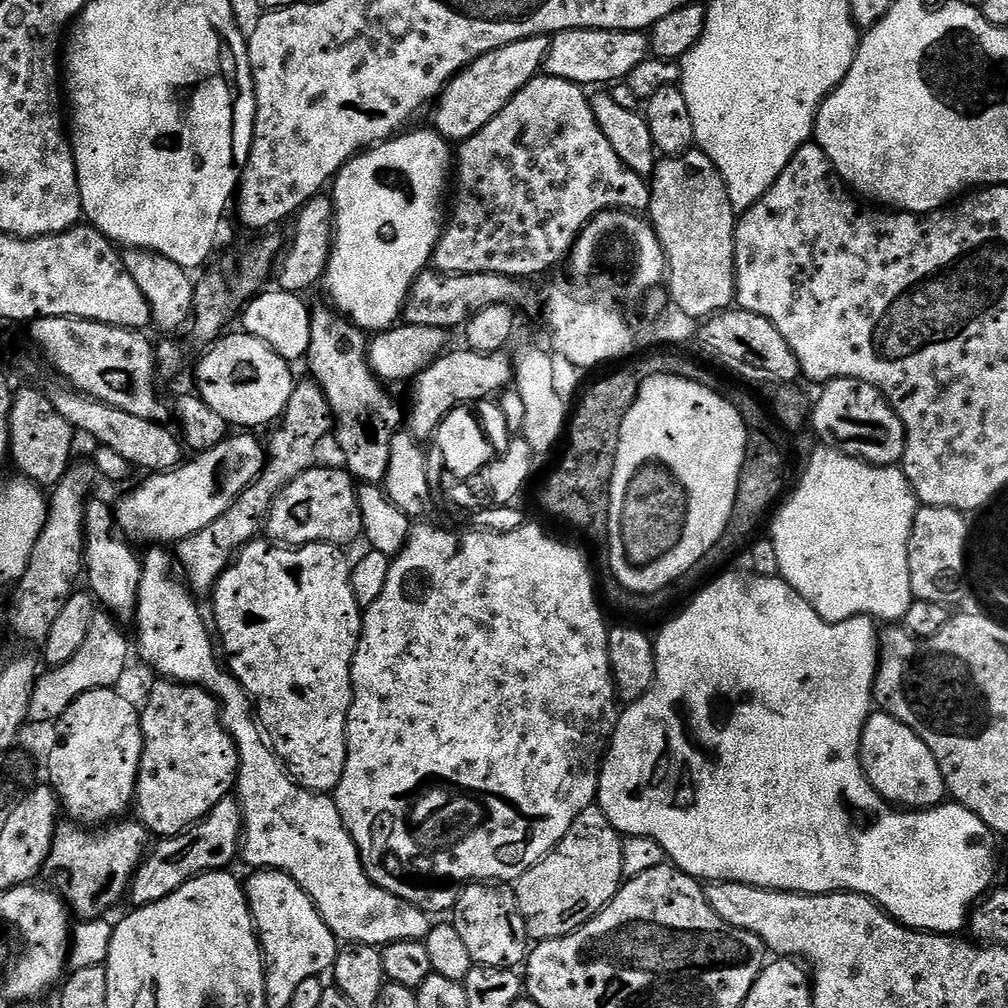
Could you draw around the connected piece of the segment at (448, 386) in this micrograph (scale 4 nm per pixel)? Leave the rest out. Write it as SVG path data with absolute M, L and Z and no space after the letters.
M461 350L461 352L449 351L447 354L437 358L424 371L419 372L411 381L412 401L406 404L406 428L413 436L417 438L431 437L436 428L442 422L443 418L452 408L458 408L471 402L486 400L495 397L497 394L505 391L513 383L513 361L510 359L507 351L491 352L482 354L481 352L470 352Z

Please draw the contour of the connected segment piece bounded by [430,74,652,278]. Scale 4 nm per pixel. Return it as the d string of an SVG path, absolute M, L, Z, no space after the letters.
M541 74L533 78L507 106L478 134L474 134L469 140L463 141L460 148L454 152L454 184L456 180L456 197L452 200L452 213L447 213L446 223L440 233L440 240L436 243L436 248L432 252L430 261L431 267L437 272L444 273L445 276L457 276L458 274L494 274L495 276L510 276L513 278L525 278L524 276L540 276L543 272L548 272L560 259L569 255L572 243L589 222L599 212L611 212L613 210L627 210L637 214L647 213L650 194L652 193L649 181L645 177L634 174L614 154L614 149L610 147L610 142L606 142L606 134L598 126L598 122L592 113L592 105L589 97L584 97L585 89L579 84L572 84L569 80L554 78L547 74Z

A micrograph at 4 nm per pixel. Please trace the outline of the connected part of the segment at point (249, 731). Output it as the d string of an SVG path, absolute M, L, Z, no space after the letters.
M152 546L149 549L148 553L143 553L140 561L142 576L138 582L138 602L134 617L136 632L140 635L140 656L157 672L155 674L157 677L174 680L178 684L195 684L197 688L209 692L219 705L220 721L232 741L236 743L240 759L234 792L244 815L242 860L245 860L252 870L276 868L280 872L290 874L290 878L294 878L294 882L298 882L298 886L302 886L302 890L310 894L318 914L322 914L326 926L330 926L337 941L383 946L403 940L423 940L428 935L430 927L430 919L428 920L427 914L424 913L427 911L423 907L399 900L386 889L379 888L362 866L358 846L354 846L354 838L350 838L342 822L342 814L338 814L335 799L328 794L309 792L307 788L300 787L289 775L284 765L280 763L279 756L272 751L259 723L254 719L252 697L229 675L218 652L216 657L216 652L212 649L214 636L210 631L209 621L207 624L200 617L200 608L196 605L197 597L191 587L178 575L178 565L173 553L164 546Z

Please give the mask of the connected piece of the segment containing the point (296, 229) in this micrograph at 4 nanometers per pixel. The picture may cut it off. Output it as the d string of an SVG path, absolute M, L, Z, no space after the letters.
M321 194L310 198L297 210L292 224L292 241L287 241L286 251L279 257L274 268L275 287L282 292L304 294L307 288L321 283L328 268L328 260L332 256L332 241L336 223L336 208L332 205L332 197Z

